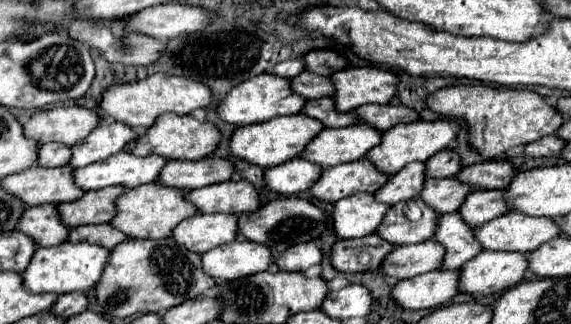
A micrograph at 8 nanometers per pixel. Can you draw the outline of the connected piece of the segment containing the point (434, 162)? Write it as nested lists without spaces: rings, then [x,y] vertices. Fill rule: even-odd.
[[[441,150],[425,162],[425,176],[427,178],[453,178],[461,170],[459,162],[461,160],[453,150]]]

